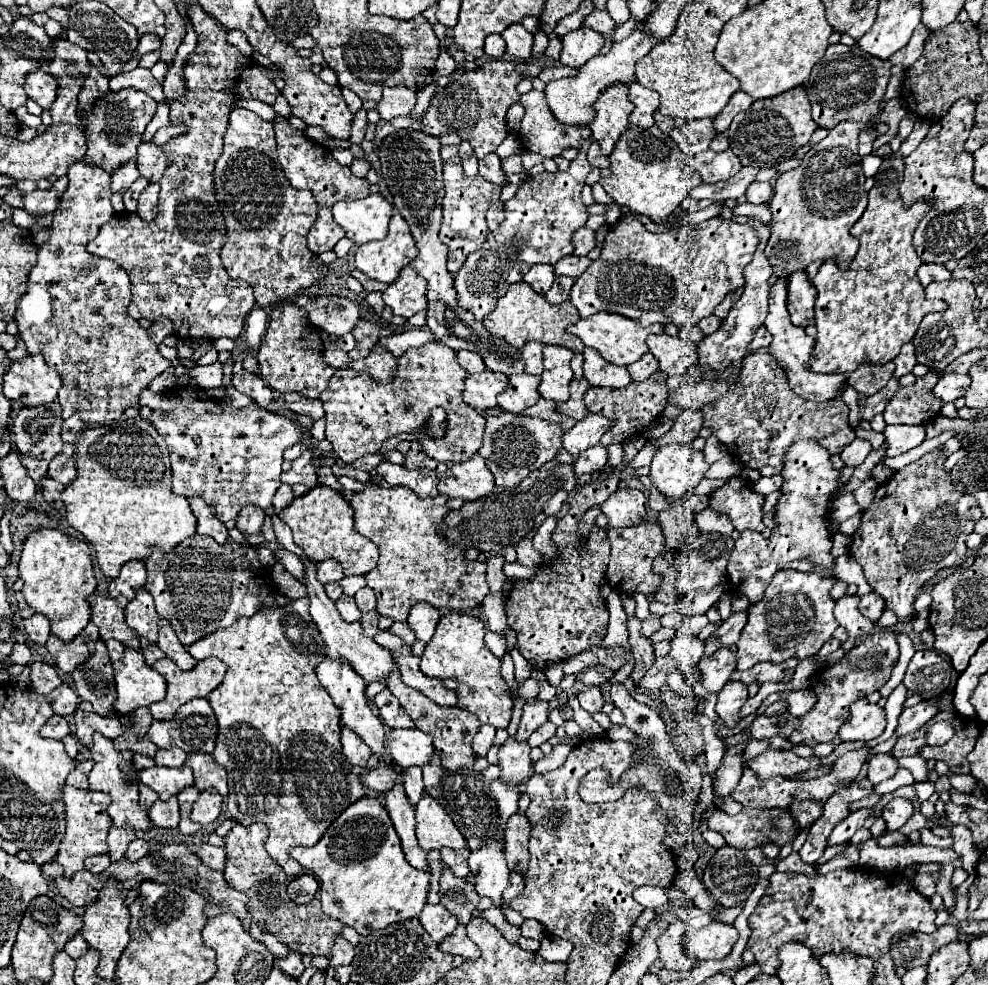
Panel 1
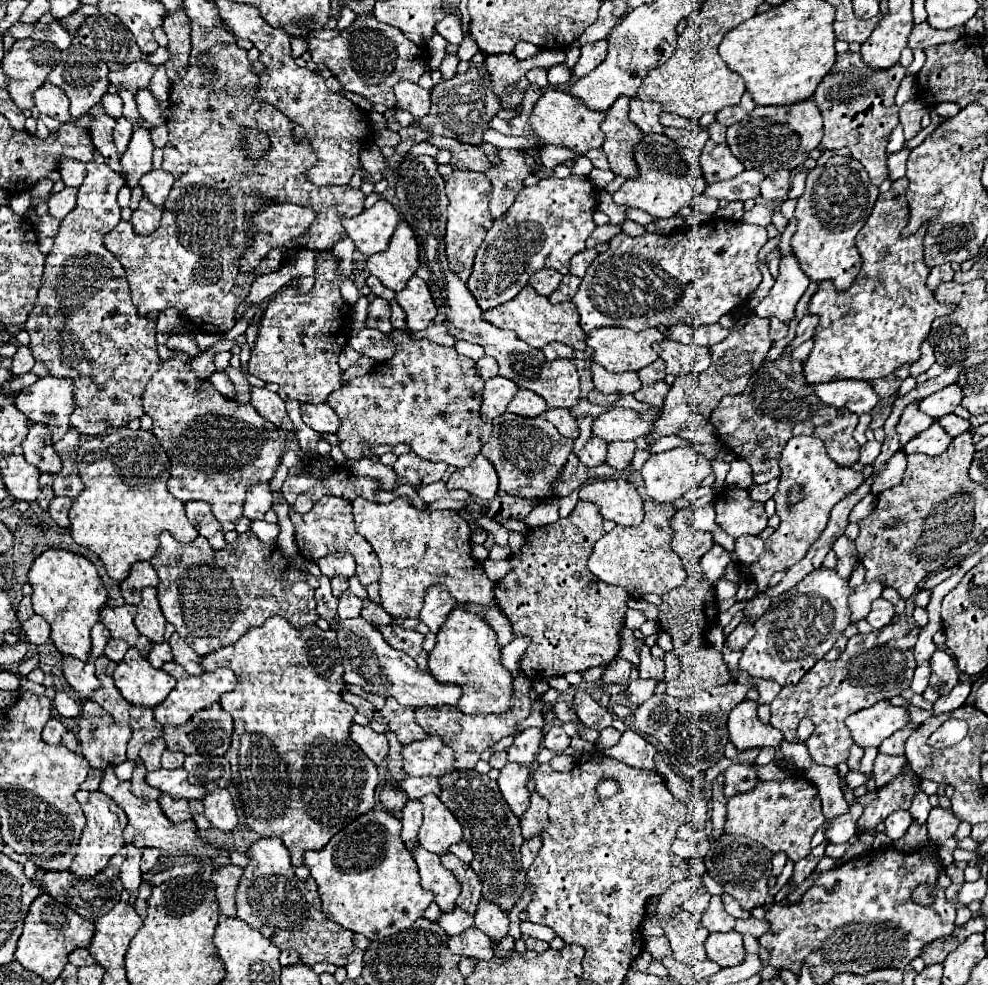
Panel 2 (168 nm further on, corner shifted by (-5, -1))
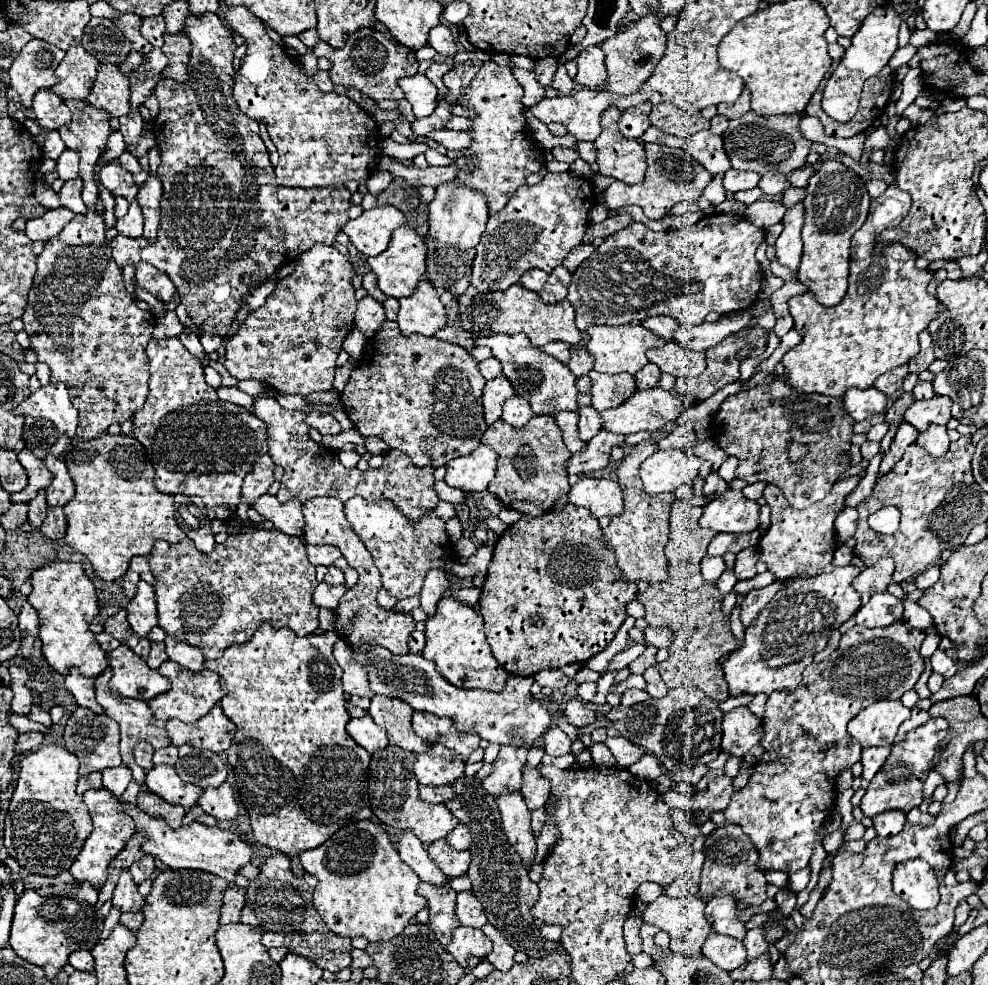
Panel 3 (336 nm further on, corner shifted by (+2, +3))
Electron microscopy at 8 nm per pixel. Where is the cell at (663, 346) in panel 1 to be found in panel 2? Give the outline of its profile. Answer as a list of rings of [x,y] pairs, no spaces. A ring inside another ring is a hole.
[[[666,338],[656,344],[654,350],[666,362],[666,372],[674,376],[700,374],[710,366],[710,350],[704,346],[680,344]]]

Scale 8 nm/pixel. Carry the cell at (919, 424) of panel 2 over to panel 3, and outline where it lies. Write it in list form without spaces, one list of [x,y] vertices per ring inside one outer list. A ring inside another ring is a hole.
[[[901,422],[901,424],[899,424],[897,434],[895,434],[895,438],[893,438],[893,442],[891,442],[891,448],[889,448],[889,452],[883,456],[883,460],[881,460],[881,472],[879,472],[879,476],[887,474],[887,472],[895,466],[895,462],[901,460],[905,448],[917,440],[917,434],[919,434],[919,430],[917,430],[915,426],[911,426],[909,422]]]

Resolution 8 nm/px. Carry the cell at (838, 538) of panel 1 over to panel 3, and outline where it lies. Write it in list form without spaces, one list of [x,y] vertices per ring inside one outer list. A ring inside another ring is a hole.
[[[841,544],[833,554],[833,566],[845,566],[851,562],[851,558],[853,558],[853,550],[849,546]]]

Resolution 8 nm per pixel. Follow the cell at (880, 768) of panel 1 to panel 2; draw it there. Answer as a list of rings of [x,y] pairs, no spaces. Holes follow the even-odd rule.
[[[878,754],[878,758],[874,760],[874,770],[872,770],[876,788],[882,788],[882,786],[886,786],[890,780],[894,780],[894,778],[902,772],[904,762],[906,762],[904,756]]]

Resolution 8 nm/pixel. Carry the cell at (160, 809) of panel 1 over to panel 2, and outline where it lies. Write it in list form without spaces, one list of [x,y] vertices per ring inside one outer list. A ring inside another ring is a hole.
[[[160,794],[158,804],[160,804],[162,812],[164,812],[164,814],[170,818],[170,822],[174,822],[174,824],[184,822],[184,820],[192,820],[192,814],[190,814],[190,808],[188,808],[188,800],[172,800],[172,798],[168,798],[166,794]]]

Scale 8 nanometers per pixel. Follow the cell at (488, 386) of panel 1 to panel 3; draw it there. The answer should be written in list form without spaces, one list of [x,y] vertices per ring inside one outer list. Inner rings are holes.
[[[497,376],[497,378],[485,382],[483,410],[485,410],[485,422],[487,424],[493,424],[495,420],[501,418],[501,406],[513,394],[515,394],[515,390],[513,390],[511,382],[505,380],[505,376]]]

